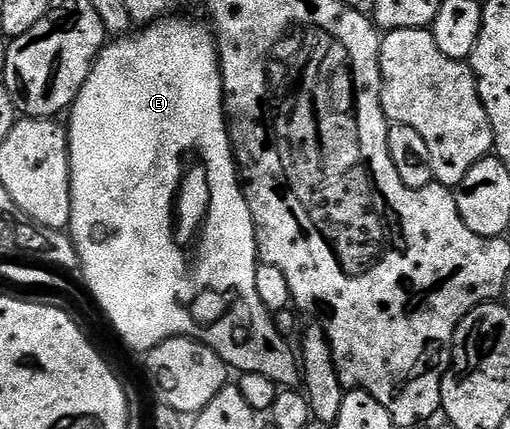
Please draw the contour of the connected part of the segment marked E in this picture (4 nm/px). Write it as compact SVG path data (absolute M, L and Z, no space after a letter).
M163 17L157 19L156 22L147 26L141 26L139 29L133 30L131 33L123 37L116 37L105 46L100 52L100 57L96 64L93 65L91 73L86 77L86 85L82 85L82 89L78 93L76 102L70 108L70 114L66 119L68 129L68 156L70 157L70 197L72 198L72 208L70 209L70 221L67 230L70 232L76 252L80 258L79 271L85 275L88 285L92 286L92 291L96 291L99 303L104 303L108 315L112 315L114 326L120 327L123 335L128 335L128 343L136 343L136 347L149 347L152 351L158 344L167 339L173 339L175 335L186 335L190 339L196 339L200 343L212 347L222 357L222 361L228 364L229 368L235 369L237 372L243 373L262 373L262 377L270 377L270 381L274 381L281 388L292 389L301 382L302 371L298 366L298 355L292 352L292 347L287 338L278 333L276 328L276 320L262 305L262 297L258 297L258 289L254 282L254 273L258 266L258 252L256 250L256 226L252 220L250 213L250 205L246 205L246 197L244 196L244 188L241 184L239 174L236 169L236 157L232 154L232 138L228 135L228 121L224 114L224 86L222 85L222 77L220 76L220 54L216 51L216 36L211 30L208 31L200 23L195 23L192 19L170 19L171 17Z

